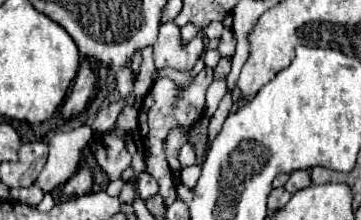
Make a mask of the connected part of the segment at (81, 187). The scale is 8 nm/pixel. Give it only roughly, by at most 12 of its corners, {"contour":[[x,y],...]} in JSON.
{"contour":[[81,167],[65,185],[67,197],[91,191],[93,171]]}

